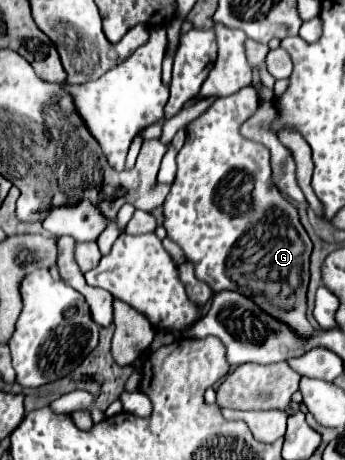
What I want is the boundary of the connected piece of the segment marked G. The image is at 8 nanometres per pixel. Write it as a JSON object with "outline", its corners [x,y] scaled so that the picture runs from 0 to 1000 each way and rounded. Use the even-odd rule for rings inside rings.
{"outline":[[[707,189],[667,211],[626,215],[574,259],[539,272],[539,311],[510,341],[510,393],[499,398],[493,420],[470,441],[470,489],[487,515],[528,537],[539,563],[562,576],[568,602],[603,615],[614,633],[690,633],[730,650],[765,680],[835,707],[858,733],[893,737],[910,724],[887,693],[904,524],[864,476],[858,450],[788,402],[783,333],[771,320],[736,307],[713,307],[690,289],[690,272],[713,263],[713,254],[725,254],[742,233],[742,198]]]}

